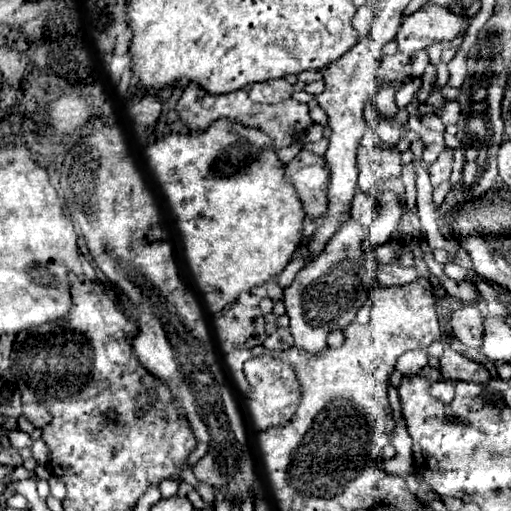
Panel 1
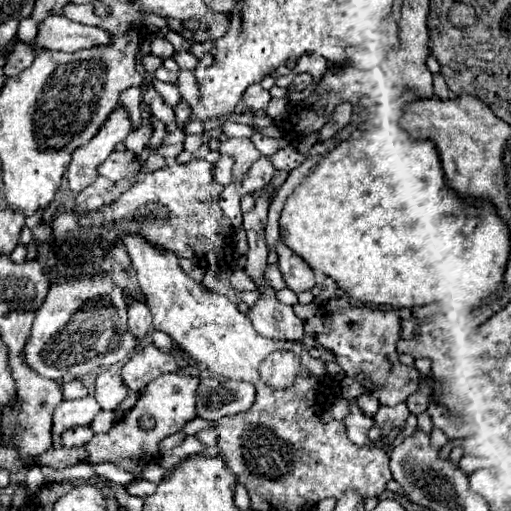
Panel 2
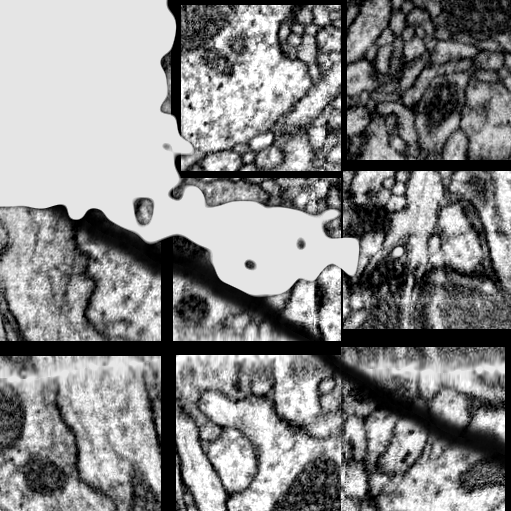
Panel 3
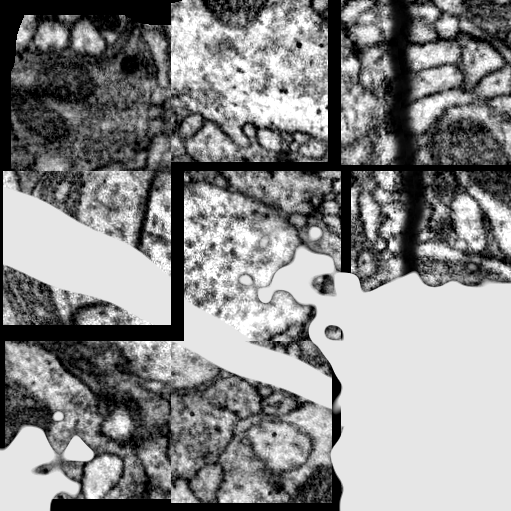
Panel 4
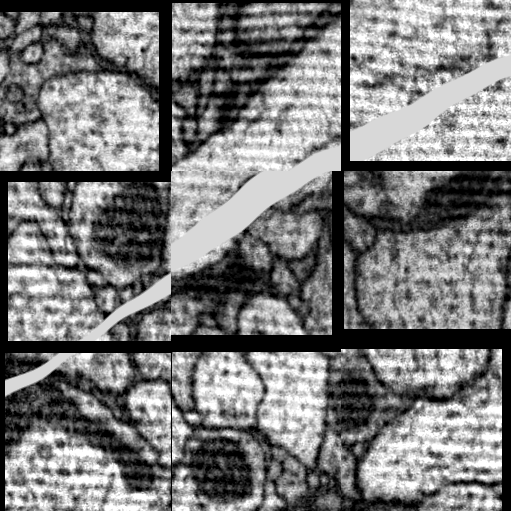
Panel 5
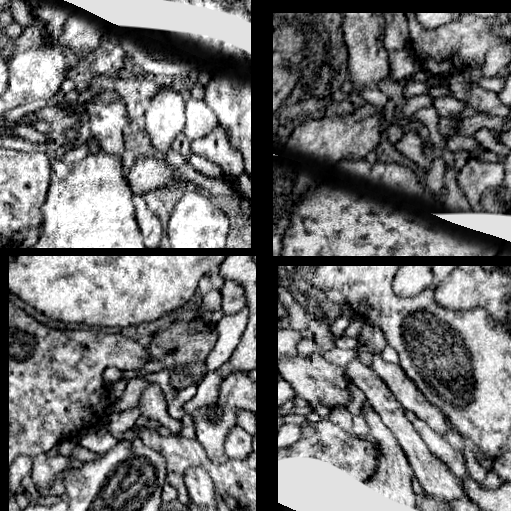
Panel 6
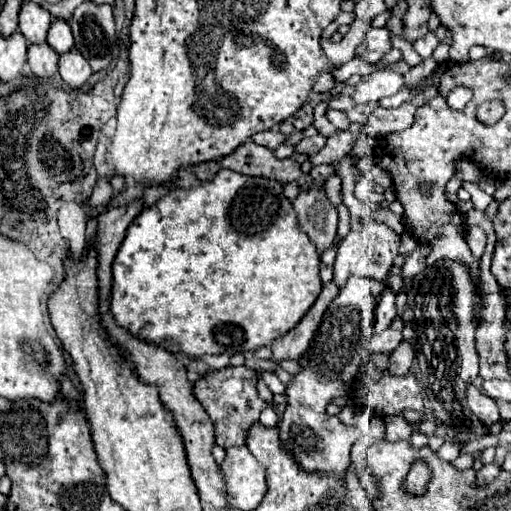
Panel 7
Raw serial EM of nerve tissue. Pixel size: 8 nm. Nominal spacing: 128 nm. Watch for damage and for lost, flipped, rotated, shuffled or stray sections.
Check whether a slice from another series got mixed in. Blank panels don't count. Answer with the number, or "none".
5

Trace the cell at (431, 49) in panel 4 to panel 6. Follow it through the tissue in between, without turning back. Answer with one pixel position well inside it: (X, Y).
(471, 374)

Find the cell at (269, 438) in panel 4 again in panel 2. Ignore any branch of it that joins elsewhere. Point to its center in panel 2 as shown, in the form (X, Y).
(279, 370)

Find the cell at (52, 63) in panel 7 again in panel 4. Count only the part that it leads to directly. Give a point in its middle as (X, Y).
(52, 37)

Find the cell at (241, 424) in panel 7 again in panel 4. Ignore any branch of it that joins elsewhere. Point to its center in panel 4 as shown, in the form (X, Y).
(194, 426)

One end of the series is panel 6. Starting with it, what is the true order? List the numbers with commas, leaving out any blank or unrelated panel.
6, 2, 4, 1, 3, 7

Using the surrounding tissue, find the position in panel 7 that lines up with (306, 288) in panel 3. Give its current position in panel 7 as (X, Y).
(361, 269)

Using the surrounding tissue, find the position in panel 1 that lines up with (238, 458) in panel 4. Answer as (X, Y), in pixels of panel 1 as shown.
(252, 390)

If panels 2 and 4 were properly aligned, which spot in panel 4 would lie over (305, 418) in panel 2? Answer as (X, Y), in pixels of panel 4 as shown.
(272, 486)

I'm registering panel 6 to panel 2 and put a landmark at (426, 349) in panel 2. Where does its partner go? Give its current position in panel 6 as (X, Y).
(112, 369)

